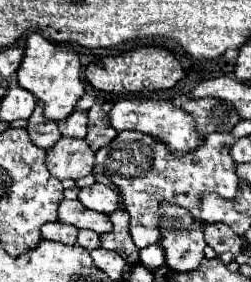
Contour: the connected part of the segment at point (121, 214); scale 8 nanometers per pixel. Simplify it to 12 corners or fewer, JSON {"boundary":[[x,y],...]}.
{"boundary":[[124,209],[110,215],[112,231],[100,245],[138,263],[140,251],[130,235],[130,215]]}

